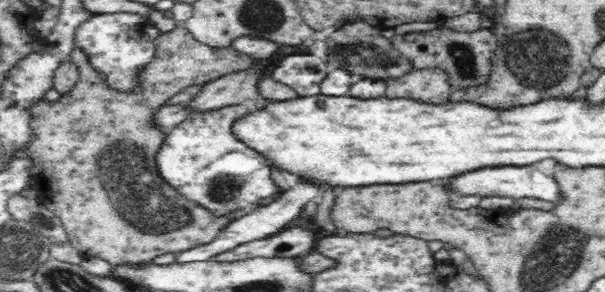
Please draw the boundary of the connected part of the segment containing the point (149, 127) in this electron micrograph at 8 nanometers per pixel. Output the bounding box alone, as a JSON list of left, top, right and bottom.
[18,24,255,266]

